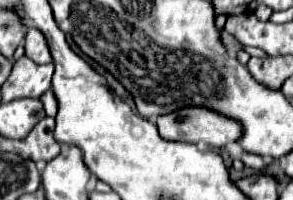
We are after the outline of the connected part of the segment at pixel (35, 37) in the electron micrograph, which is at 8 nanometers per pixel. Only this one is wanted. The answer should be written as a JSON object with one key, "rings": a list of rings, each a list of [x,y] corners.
{"rings":[[[29,30],[25,36],[25,54],[37,62],[37,64],[47,64],[51,62],[51,54],[47,48],[47,42],[39,30]]]}

